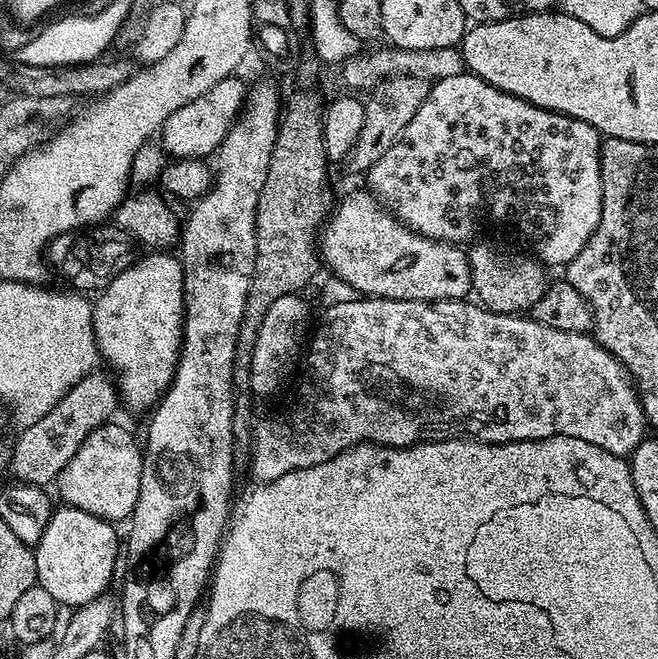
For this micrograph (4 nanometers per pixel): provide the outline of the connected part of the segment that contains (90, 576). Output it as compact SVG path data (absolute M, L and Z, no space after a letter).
M60 506L53 511L50 522L46 522L46 530L42 538L34 546L36 553L36 583L54 598L57 605L69 604L69 609L75 610L80 605L90 602L103 595L106 584L112 578L112 571L116 568L116 555L121 555L122 540L116 537L116 532L109 521L98 518L94 514L86 514L86 510L78 510L67 506Z

